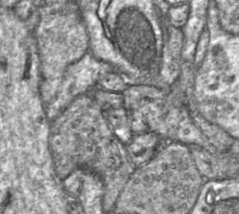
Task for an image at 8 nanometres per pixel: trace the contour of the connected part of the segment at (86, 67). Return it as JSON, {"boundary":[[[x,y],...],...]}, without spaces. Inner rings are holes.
{"boundary":[[[90,51],[68,65],[55,98],[45,105],[49,122],[53,122],[77,96],[98,87],[99,80],[114,71],[116,70],[111,64],[96,59]]]}

